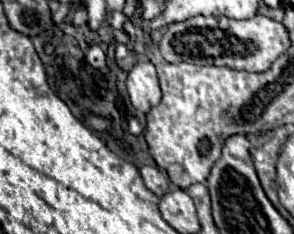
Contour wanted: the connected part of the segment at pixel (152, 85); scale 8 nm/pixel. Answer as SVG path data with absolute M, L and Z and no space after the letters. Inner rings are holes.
M137 62L127 74L127 90L137 110L147 112L161 100L161 88L155 66L151 62Z

